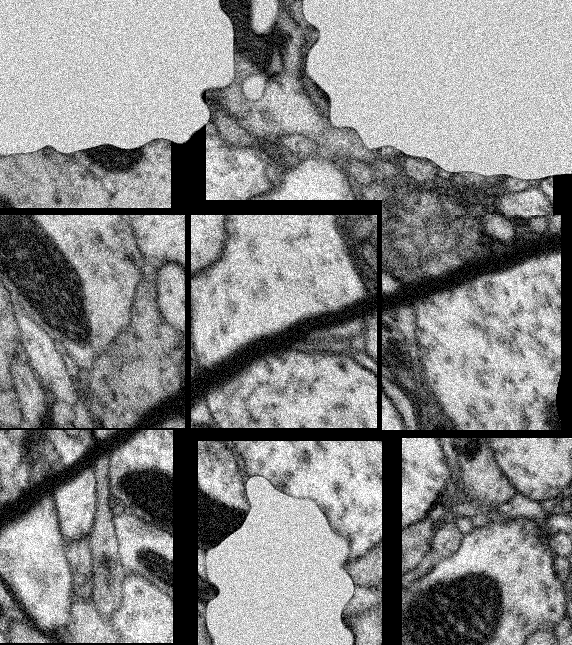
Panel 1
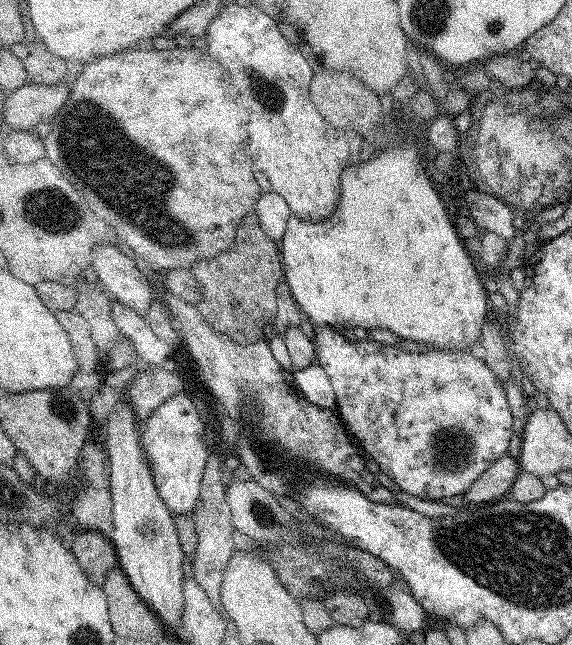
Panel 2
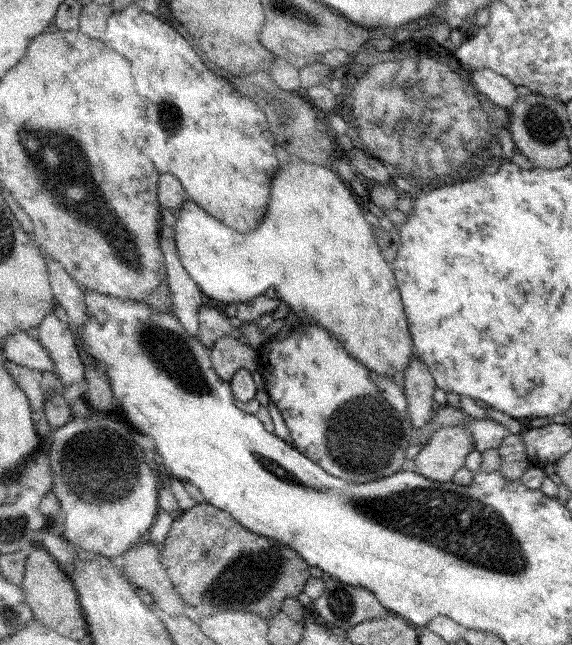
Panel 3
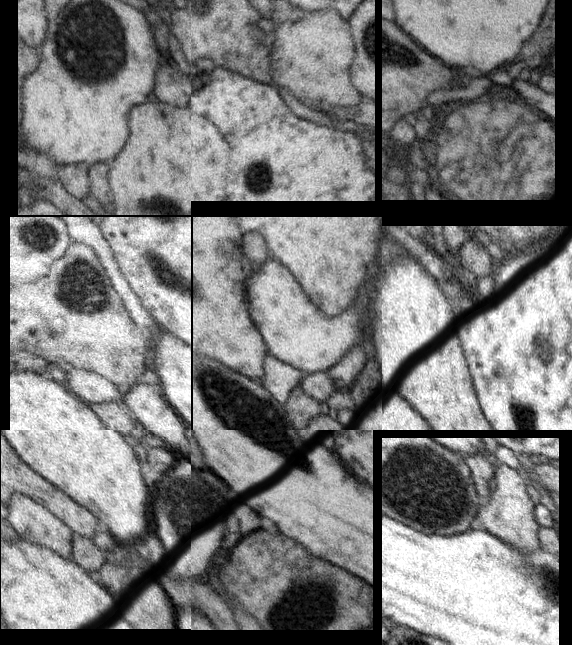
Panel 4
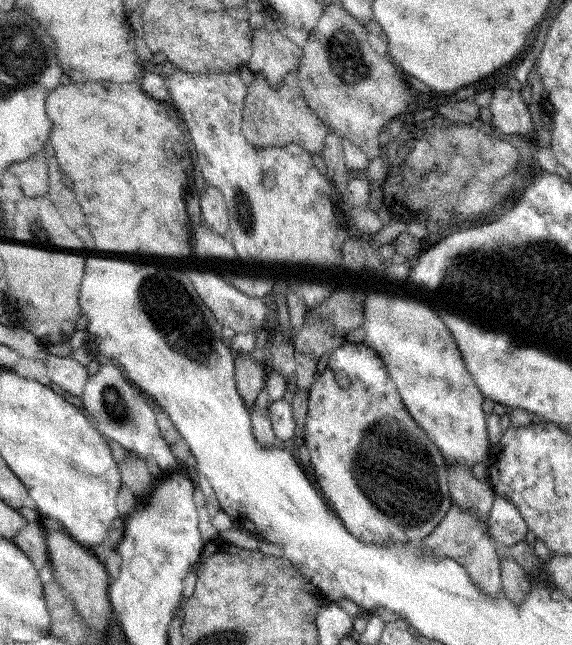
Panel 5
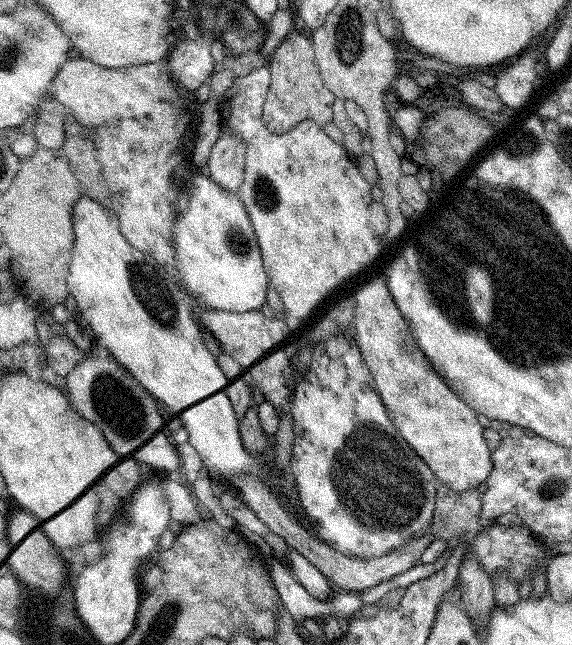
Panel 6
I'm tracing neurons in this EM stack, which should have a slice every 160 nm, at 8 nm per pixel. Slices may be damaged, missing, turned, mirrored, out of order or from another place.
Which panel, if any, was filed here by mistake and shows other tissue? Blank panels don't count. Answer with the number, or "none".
none

